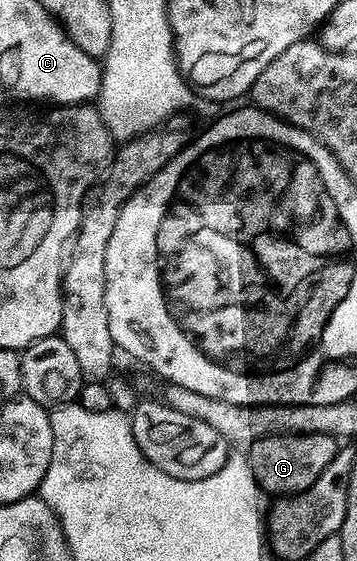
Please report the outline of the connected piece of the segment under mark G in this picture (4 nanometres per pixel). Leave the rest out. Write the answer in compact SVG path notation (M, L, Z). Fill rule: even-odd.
M277 434L249 443L248 457L254 479L270 496L298 494L307 490L315 480L332 464L338 455L339 443L327 434Z

